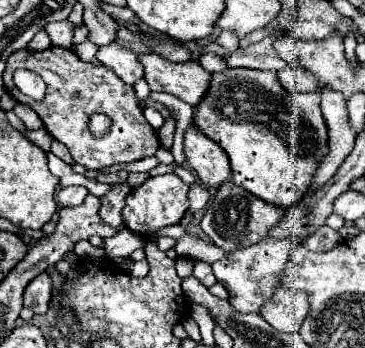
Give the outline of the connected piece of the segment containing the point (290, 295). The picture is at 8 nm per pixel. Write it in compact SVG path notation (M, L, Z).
M280 287L272 297L272 303L274 305L264 305L262 317L278 331L298 331L308 315L308 297L304 291L288 291L286 287Z

